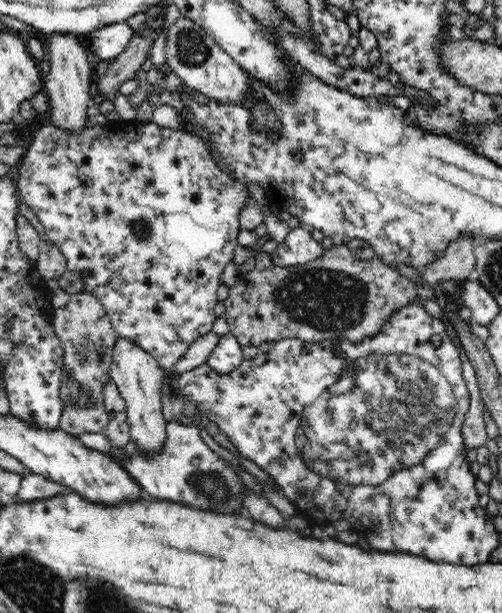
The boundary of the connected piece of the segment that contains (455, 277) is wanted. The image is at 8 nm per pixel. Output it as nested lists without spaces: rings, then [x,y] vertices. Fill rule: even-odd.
[[[460,239],[456,243],[449,245],[446,249],[446,253],[443,256],[435,260],[430,265],[420,266],[418,268],[420,274],[422,274],[422,279],[430,285],[430,287],[438,287],[438,285],[443,285],[445,282],[460,282],[461,280],[466,280],[470,273],[474,271],[477,264],[477,257],[472,253],[472,245],[474,241],[471,239]]]

